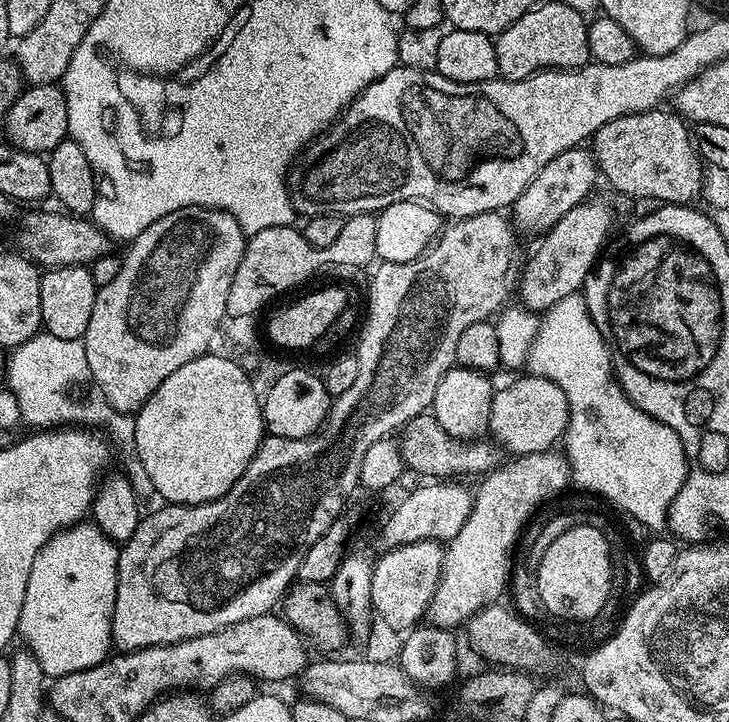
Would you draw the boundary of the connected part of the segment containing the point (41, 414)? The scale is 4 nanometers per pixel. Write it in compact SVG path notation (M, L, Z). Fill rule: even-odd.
M45 332L36 333L25 343L22 343L16 349L9 353L9 360L6 366L6 386L16 396L18 406L21 410L21 419L29 424L32 430L55 430L61 426L100 426L104 424L103 431L107 439L113 445L116 444L124 451L124 460L128 463L126 475L131 482L133 490L136 491L137 501L144 502L144 499L156 496L154 482L150 482L150 474L146 474L146 466L142 466L142 458L138 458L136 453L136 443L134 442L134 422L135 415L114 410L103 397L94 396L78 400L72 396L72 390L76 385L89 379L89 364L86 362L86 352L83 341L76 339L56 338Z

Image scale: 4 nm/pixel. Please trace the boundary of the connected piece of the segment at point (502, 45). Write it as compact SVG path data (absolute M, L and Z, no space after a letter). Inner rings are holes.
M542 2L537 8L531 8L522 18L518 18L505 32L495 37L496 57L498 58L498 73L505 80L521 80L533 76L535 72L542 72L545 68L582 68L589 63L592 51L588 41L589 21L578 10L570 10L562 2L548 4Z

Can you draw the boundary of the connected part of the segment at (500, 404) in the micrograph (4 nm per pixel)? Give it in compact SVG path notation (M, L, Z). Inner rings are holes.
M523 374L513 384L492 397L492 417L488 423L495 441L516 456L555 449L563 441L568 428L566 394L554 382L541 376Z

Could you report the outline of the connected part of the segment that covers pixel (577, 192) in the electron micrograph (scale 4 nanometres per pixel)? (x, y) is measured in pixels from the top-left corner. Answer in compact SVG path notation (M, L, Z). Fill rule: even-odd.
M587 147L571 148L558 154L558 158L546 162L546 166L538 170L534 182L530 182L526 190L522 190L522 194L510 209L510 219L517 233L529 232L530 235L539 237L550 231L558 218L562 218L562 214L574 210L574 206L583 204L593 195L592 187L596 180L598 181L596 158Z

